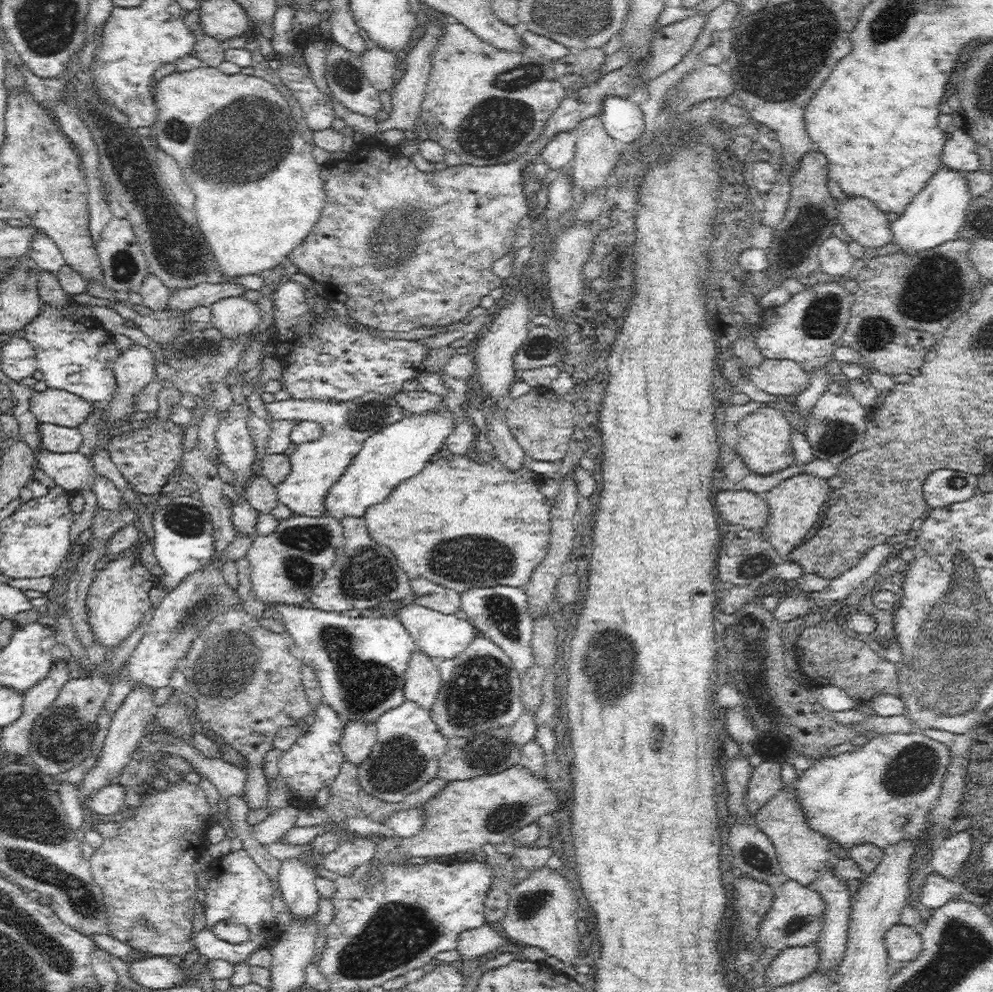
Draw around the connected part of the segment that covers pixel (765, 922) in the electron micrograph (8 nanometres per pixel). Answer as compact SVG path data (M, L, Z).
M787 879L779 886L770 910L764 915L759 928L763 961L772 962L782 950L805 947L819 937L825 902L821 894L811 886L802 886L798 881Z

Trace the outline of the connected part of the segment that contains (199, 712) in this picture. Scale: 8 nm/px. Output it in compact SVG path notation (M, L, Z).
M234 606L216 615L189 649L180 670L187 679L186 692L196 701L194 721L196 724L200 722L202 728L210 728L208 732L230 744L247 760L243 798L249 805L250 814L254 814L258 809L266 808L265 754L273 748L274 737L282 727L300 725L300 720L313 712L302 685L300 656L287 635L266 629L258 623L258 618Z

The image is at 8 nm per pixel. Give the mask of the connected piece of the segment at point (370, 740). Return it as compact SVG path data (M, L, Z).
M346 722L339 745L343 755L353 765L362 764L377 742L374 722Z

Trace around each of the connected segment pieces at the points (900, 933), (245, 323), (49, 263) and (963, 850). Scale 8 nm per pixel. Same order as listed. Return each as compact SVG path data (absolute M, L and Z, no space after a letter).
M901 923L895 924L886 932L884 942L888 958L898 963L914 960L922 950L922 939L918 932Z
M230 296L210 306L211 322L230 338L247 335L261 323L260 309L256 303L240 296Z
M44 231L35 232L31 247L28 249L26 256L36 263L40 271L50 271L50 273L54 273L54 275L66 264L58 245Z
M959 831L949 838L937 841L928 862L931 870L948 879L955 877L972 850L972 833Z

